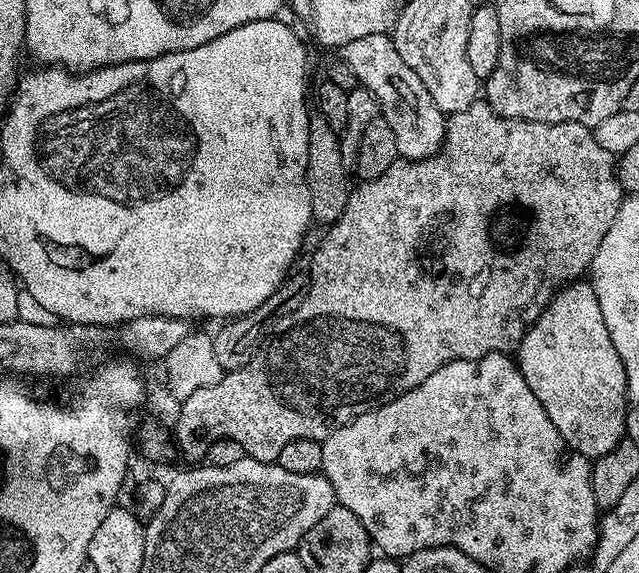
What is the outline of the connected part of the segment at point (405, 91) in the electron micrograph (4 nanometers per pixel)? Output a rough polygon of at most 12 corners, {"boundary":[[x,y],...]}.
{"boundary":[[391,34],[363,39],[365,84],[378,86],[402,159],[444,146],[446,115]]}

